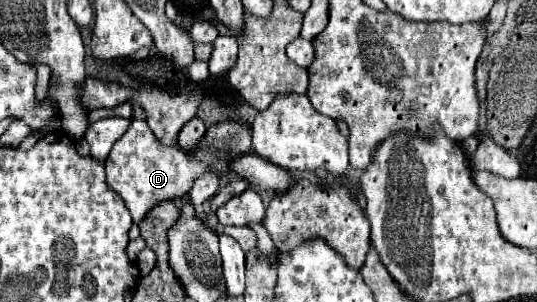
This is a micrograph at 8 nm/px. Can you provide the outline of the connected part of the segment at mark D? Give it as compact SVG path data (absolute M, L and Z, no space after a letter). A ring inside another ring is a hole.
M133 120L129 130L115 142L105 162L107 184L125 200L125 206L129 208L133 222L139 224L145 212L153 208L153 204L159 204L161 200L183 198L191 190L193 180L199 174L203 174L209 168L215 168L217 172L229 170L229 162L239 154L249 152L249 148L251 148L251 130L239 122L221 122L217 126L211 126L207 130L207 136L189 156L181 146L157 144L147 122Z

